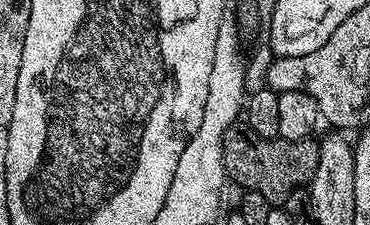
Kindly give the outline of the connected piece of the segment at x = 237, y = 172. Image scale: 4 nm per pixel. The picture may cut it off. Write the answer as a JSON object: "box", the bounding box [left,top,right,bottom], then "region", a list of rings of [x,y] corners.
{"box":[224,129,318,205],"region":[[[229,129],[224,133],[224,173],[231,182],[233,179],[234,182],[241,183],[244,191],[262,193],[269,205],[283,204],[290,193],[307,188],[311,184],[318,158],[318,143],[315,138],[309,137],[302,141],[286,141],[279,137],[263,139],[247,129],[236,130]]]}

